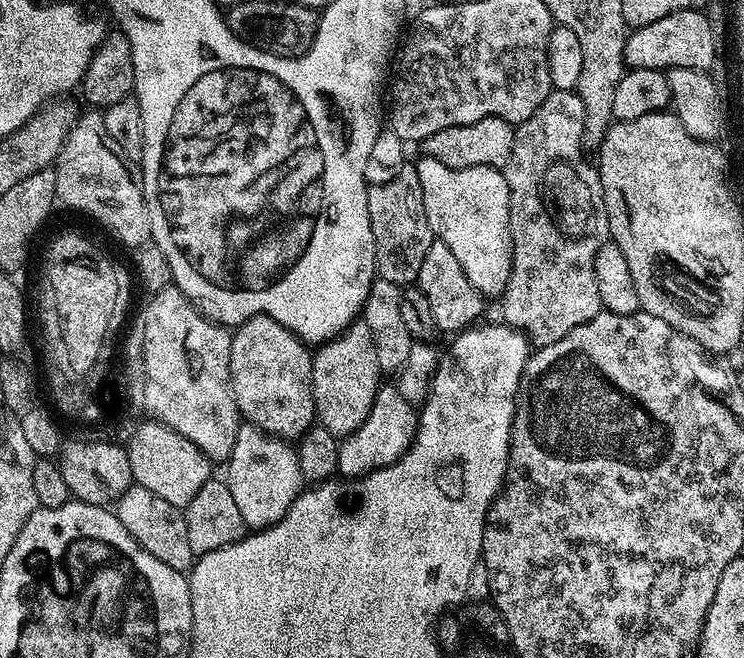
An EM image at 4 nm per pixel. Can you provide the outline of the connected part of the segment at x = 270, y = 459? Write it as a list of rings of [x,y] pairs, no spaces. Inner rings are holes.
[[[247,422],[241,423],[234,438],[234,450],[230,450],[226,468],[230,495],[242,513],[242,522],[248,530],[263,530],[278,523],[286,510],[294,506],[306,484],[302,470],[298,470],[295,447],[289,441],[263,432]]]

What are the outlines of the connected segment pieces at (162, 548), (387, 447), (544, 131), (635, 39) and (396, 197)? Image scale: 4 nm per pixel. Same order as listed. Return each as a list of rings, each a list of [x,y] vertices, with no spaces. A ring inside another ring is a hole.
[[[133,483],[126,494],[122,494],[122,498],[116,501],[114,511],[122,526],[126,526],[129,534],[146,550],[150,550],[158,562],[164,562],[166,566],[182,573],[191,569],[194,557],[190,550],[190,538],[186,538],[186,518],[181,509],[170,506],[170,502],[165,502],[158,498],[158,494],[146,490],[146,486]]]
[[[380,387],[374,394],[374,406],[370,406],[370,414],[366,414],[366,422],[339,441],[337,473],[349,480],[359,480],[374,470],[398,462],[398,458],[402,458],[402,454],[406,454],[414,442],[417,419],[417,409],[406,402],[406,398],[402,398],[399,387]]]
[[[554,90],[548,95],[546,102],[542,102],[542,106],[538,106],[538,110],[534,110],[534,114],[530,114],[530,118],[526,118],[526,122],[515,125],[514,146],[510,150],[510,158],[504,163],[502,169],[506,178],[506,186],[510,190],[510,230],[512,231],[512,265],[510,266],[510,282],[506,284],[506,290],[502,297],[502,303],[504,303],[502,320],[511,328],[523,332],[536,348],[550,346],[554,342],[558,342],[558,338],[566,338],[566,334],[570,334],[570,330],[582,326],[582,322],[590,322],[590,318],[594,318],[602,311],[600,295],[598,294],[598,278],[594,274],[594,258],[600,247],[609,243],[610,237],[608,235],[606,202],[600,181],[600,169],[593,161],[591,164],[584,157],[584,151],[586,151],[584,142],[585,122],[586,110],[582,106],[582,98],[579,94],[574,90],[571,92]]]
[[[694,8],[666,14],[666,18],[650,22],[650,26],[633,28],[624,41],[624,63],[628,68],[693,68],[703,72],[711,69],[714,62],[715,40],[711,24],[703,11]]]
[[[405,163],[401,172],[390,178],[390,182],[371,185],[368,189],[368,209],[370,230],[374,230],[376,243],[377,277],[399,286],[415,285],[426,250],[430,250],[434,239],[426,218],[426,206],[422,206],[422,182],[418,182],[415,163]]]

